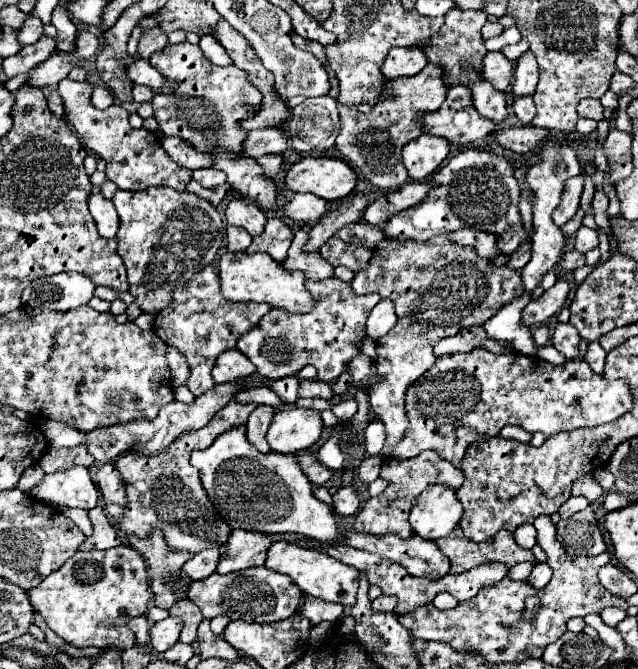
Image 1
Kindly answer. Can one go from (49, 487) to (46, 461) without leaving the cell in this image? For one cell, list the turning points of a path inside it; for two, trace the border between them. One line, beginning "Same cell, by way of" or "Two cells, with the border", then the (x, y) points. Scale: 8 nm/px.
Two cells, with the border (46, 474), (53, 474), (56, 472), (66, 471), (76, 466), (88, 468)

